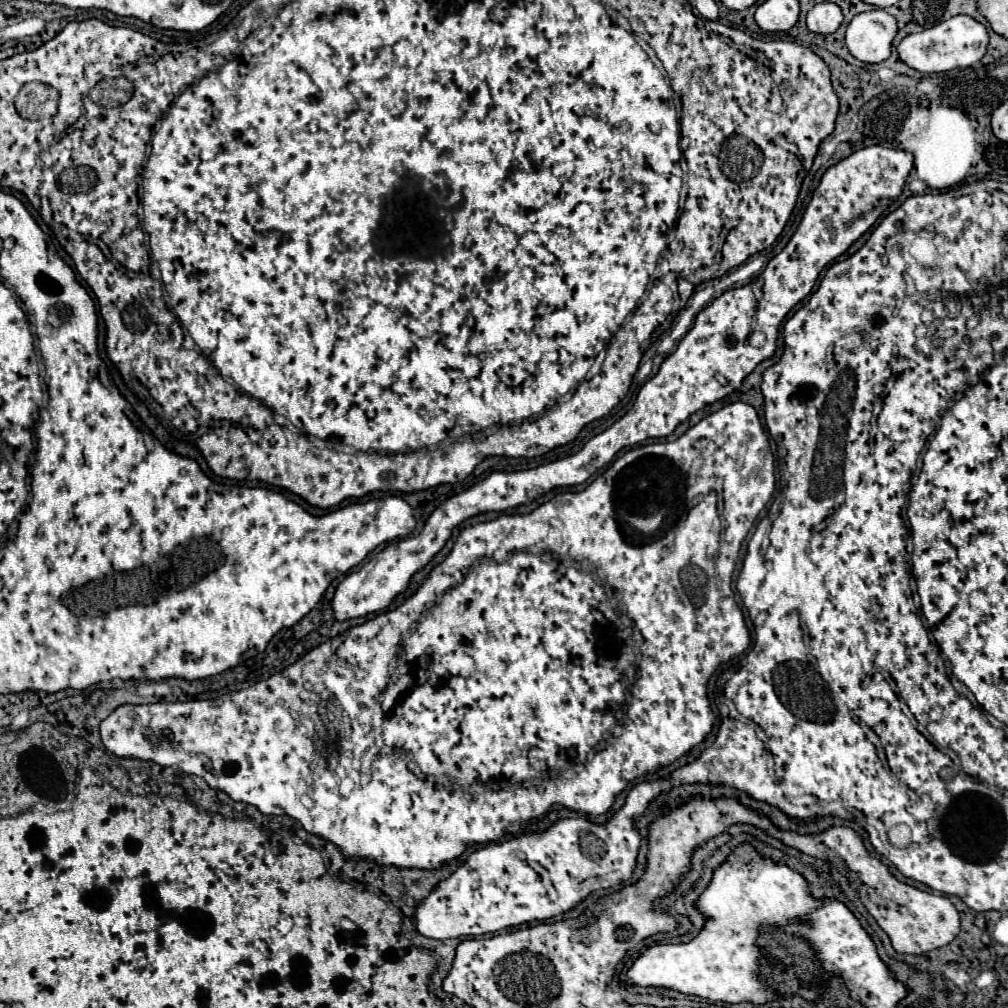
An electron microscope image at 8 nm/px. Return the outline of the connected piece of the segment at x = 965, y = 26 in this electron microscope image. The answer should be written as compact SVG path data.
M956 15L922 33L906 35L898 45L898 55L908 67L920 73L940 73L940 71L950 71L956 67L964 69L974 65L986 53L986 45L988 45L986 27L968 15Z

